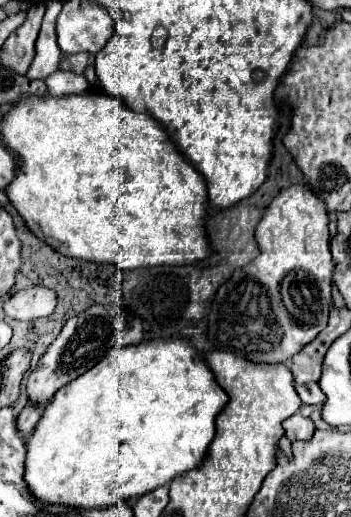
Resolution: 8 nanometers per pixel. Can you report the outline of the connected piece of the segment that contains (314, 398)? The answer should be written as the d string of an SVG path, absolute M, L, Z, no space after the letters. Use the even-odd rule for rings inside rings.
M317 382L297 384L295 390L297 390L299 398L303 400L303 404L323 404L325 402L325 394L323 394L323 390L319 388Z

